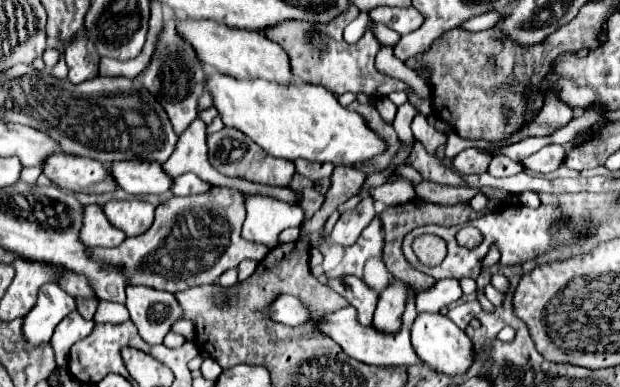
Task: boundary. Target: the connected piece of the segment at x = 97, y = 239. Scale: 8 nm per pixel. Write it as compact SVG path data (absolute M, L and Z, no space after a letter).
M90 204L90 206L84 206L84 226L82 226L80 238L90 248L92 246L114 248L122 244L128 236L108 222L108 218L104 216L98 204Z

